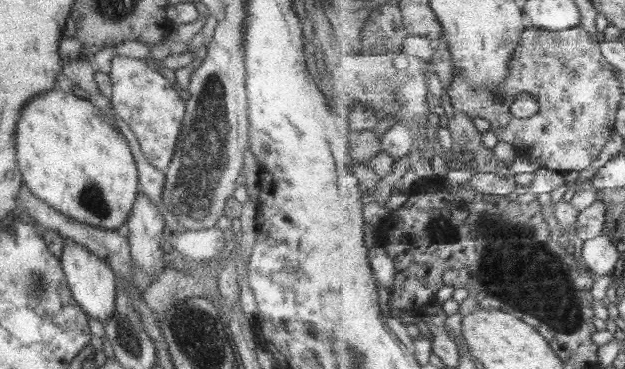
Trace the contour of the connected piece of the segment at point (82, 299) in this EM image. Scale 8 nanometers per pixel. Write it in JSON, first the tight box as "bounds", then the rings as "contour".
{"bounds":[59,240,115,322],"contour":[[[69,240],[63,244],[59,261],[72,298],[78,306],[82,307],[89,318],[100,322],[108,318],[114,310],[115,272],[103,261],[103,258],[92,254],[81,244]]]}

